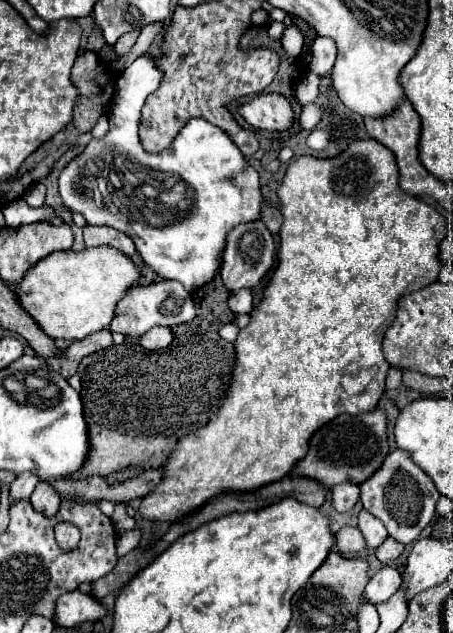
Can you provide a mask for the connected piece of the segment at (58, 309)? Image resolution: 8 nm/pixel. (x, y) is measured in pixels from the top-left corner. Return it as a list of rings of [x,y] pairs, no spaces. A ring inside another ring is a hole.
[[[98,246],[82,252],[54,252],[42,258],[18,284],[16,294],[24,310],[50,338],[74,342],[108,328],[116,304],[132,286],[138,286],[138,278],[140,268],[132,258],[110,246]]]

